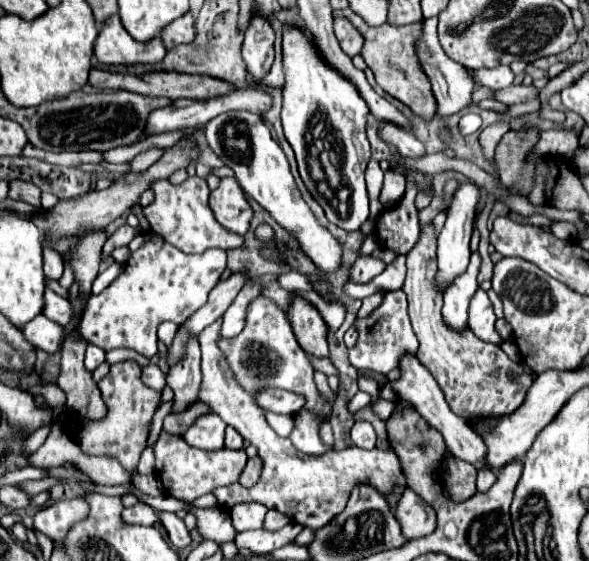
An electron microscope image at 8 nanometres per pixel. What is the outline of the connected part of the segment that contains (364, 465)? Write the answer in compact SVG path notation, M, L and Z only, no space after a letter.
M222 318L210 324L204 332L200 332L198 342L202 348L202 388L200 400L208 404L228 426L236 428L244 440L254 444L260 450L260 458L264 460L264 470L260 482L252 488L244 488L240 484L216 488L212 494L222 510L230 512L232 506L242 502L260 502L266 508L274 508L288 516L292 522L298 522L306 528L318 530L326 526L332 518L336 518L346 502L348 494L352 492L354 484L368 482L380 490L380 494L390 494L390 490L400 484L406 488L404 474L400 470L400 460L392 450L362 450L362 448L344 448L340 452L330 450L322 456L308 456L294 448L288 438L278 436L264 418L264 410L254 402L254 398L234 380L232 370L218 348L220 340L220 326Z

